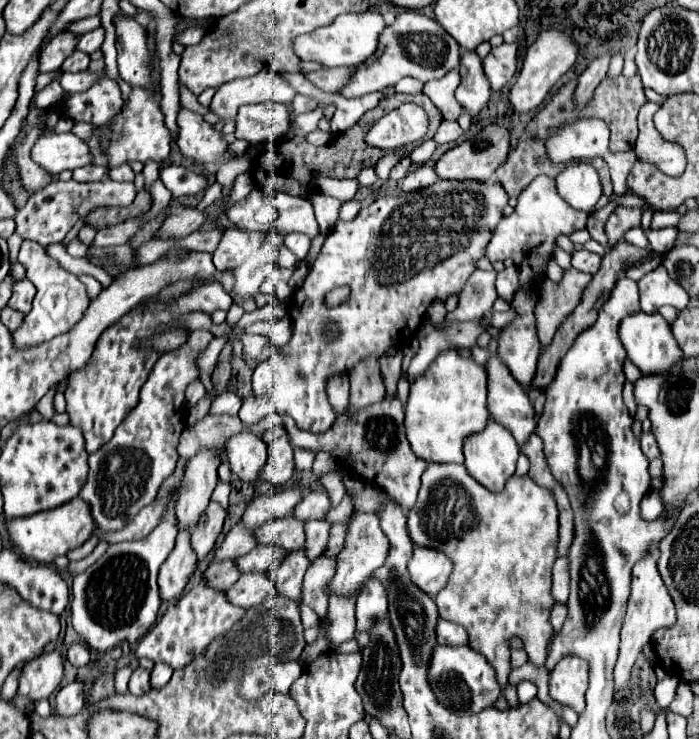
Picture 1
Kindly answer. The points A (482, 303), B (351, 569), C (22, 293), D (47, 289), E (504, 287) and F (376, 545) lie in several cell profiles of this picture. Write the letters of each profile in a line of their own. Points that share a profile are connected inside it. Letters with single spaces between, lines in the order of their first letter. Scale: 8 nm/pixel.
A
B F
C
D
E

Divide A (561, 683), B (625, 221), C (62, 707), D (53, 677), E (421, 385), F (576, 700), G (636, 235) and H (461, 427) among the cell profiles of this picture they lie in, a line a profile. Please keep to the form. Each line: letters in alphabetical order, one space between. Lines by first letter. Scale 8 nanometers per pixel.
A F
B
C
D
E H
G

